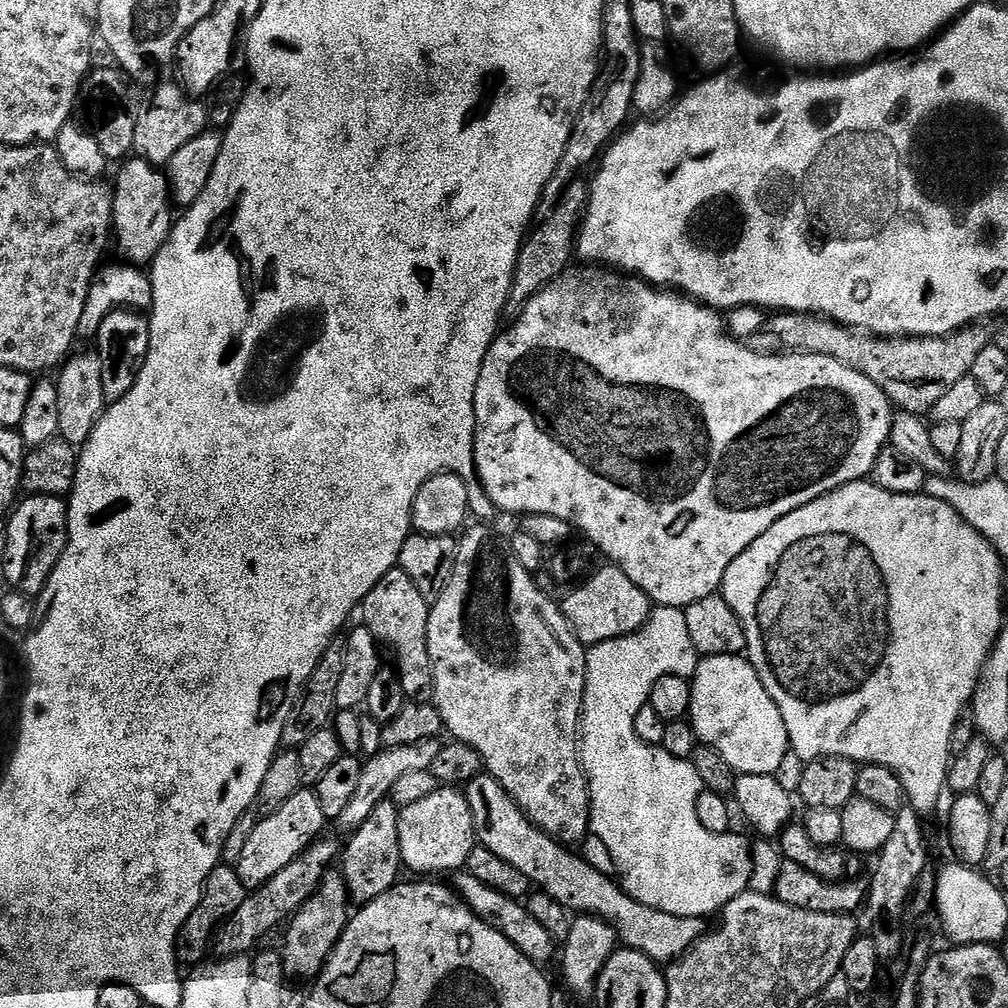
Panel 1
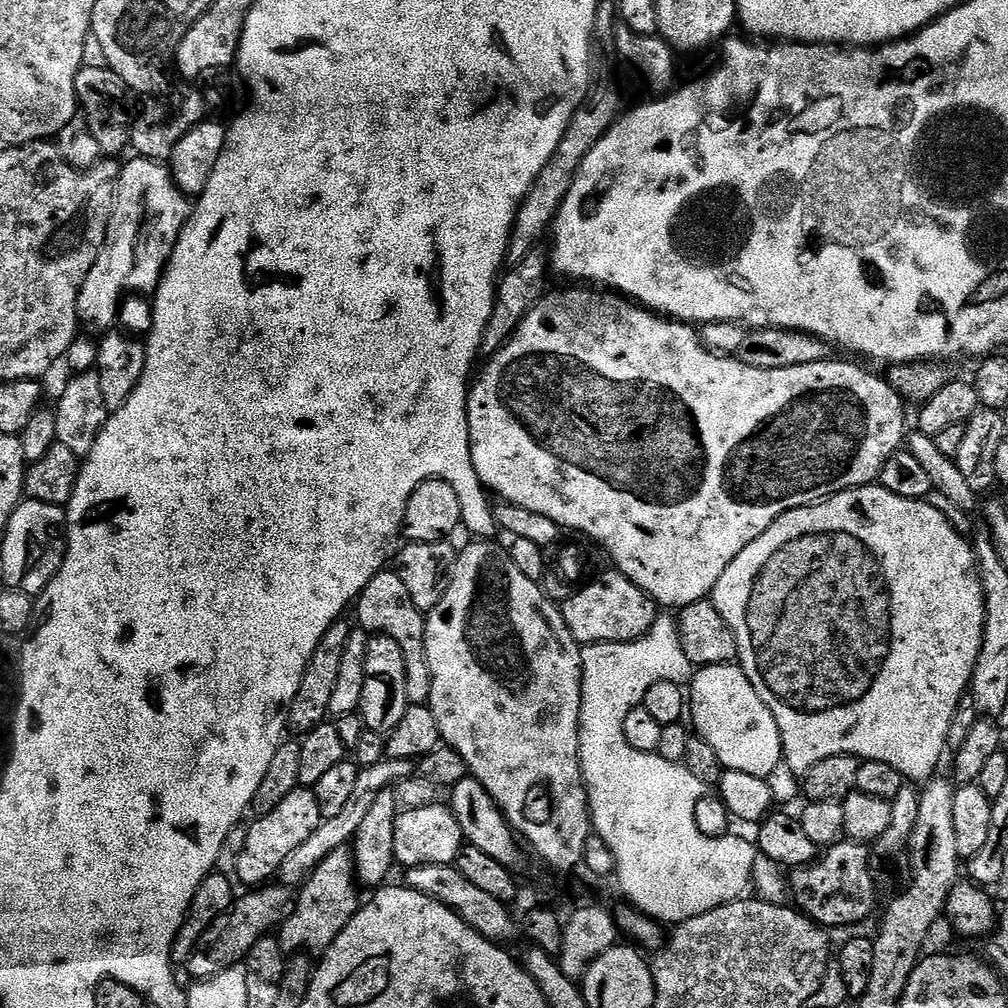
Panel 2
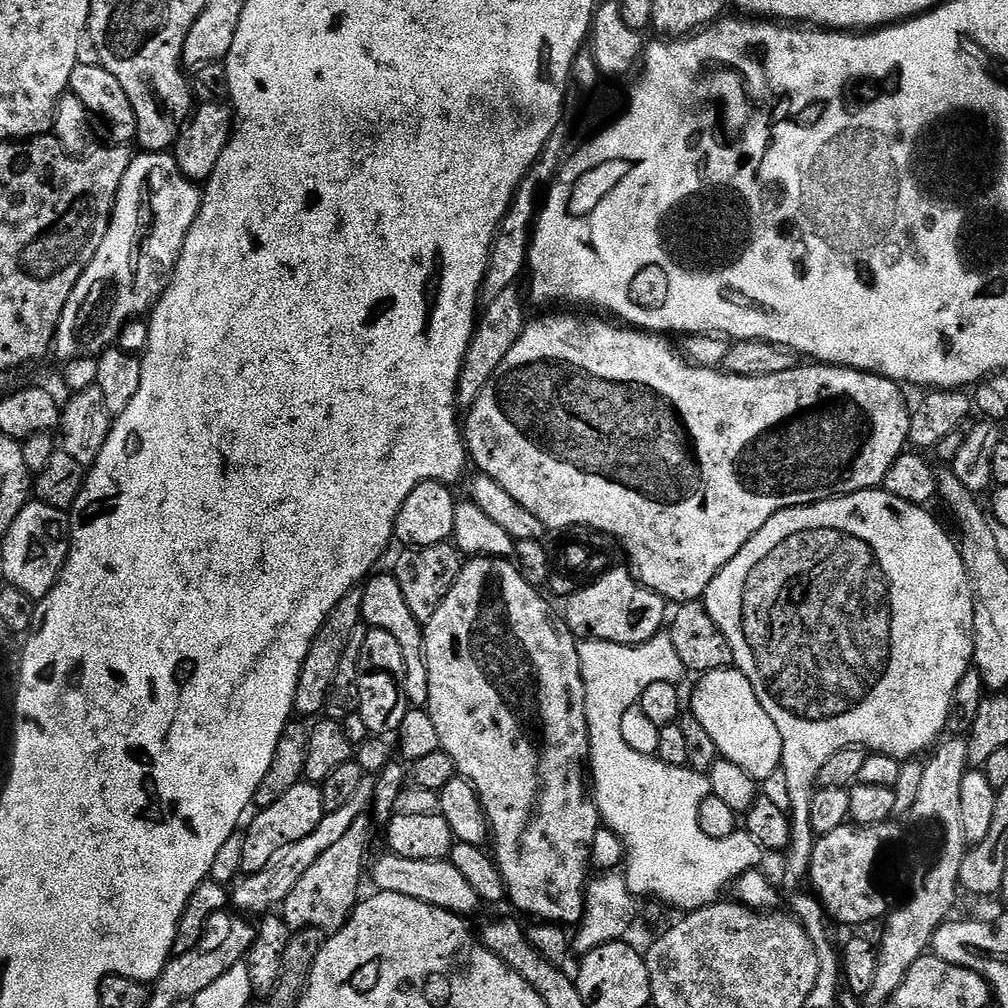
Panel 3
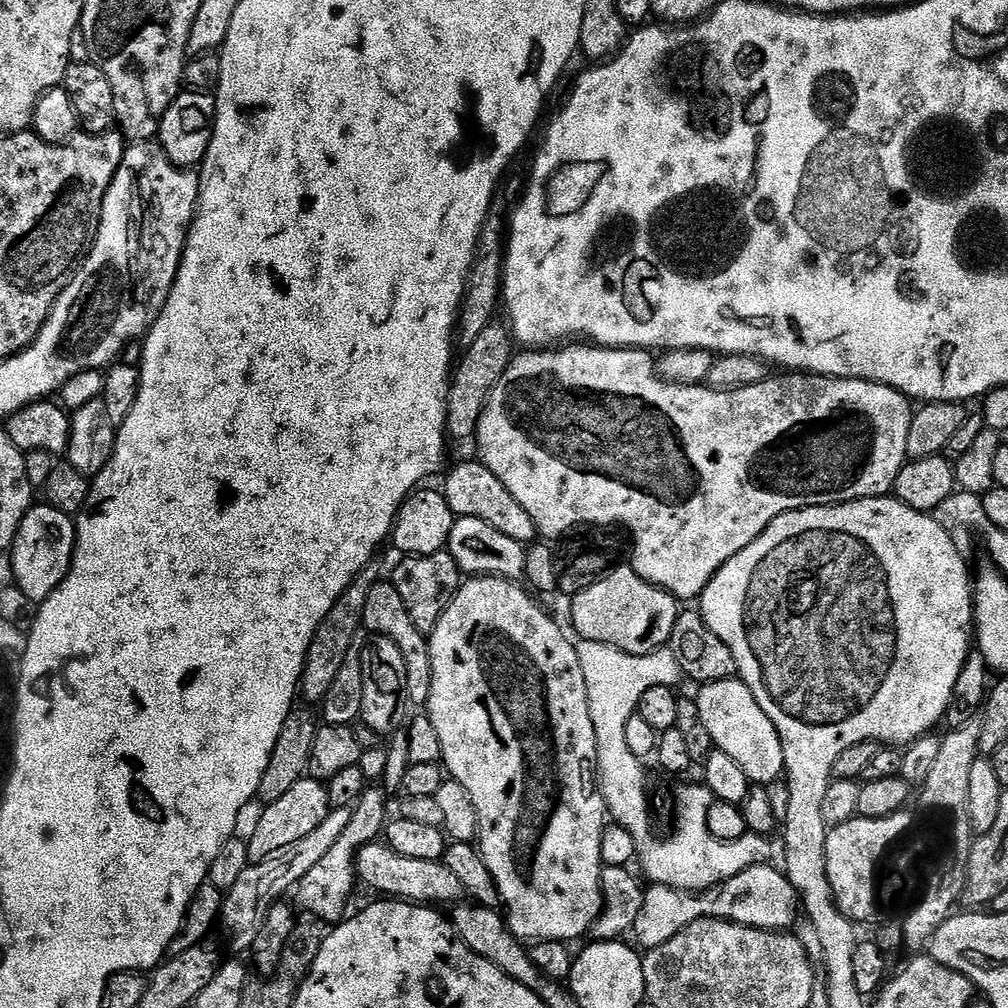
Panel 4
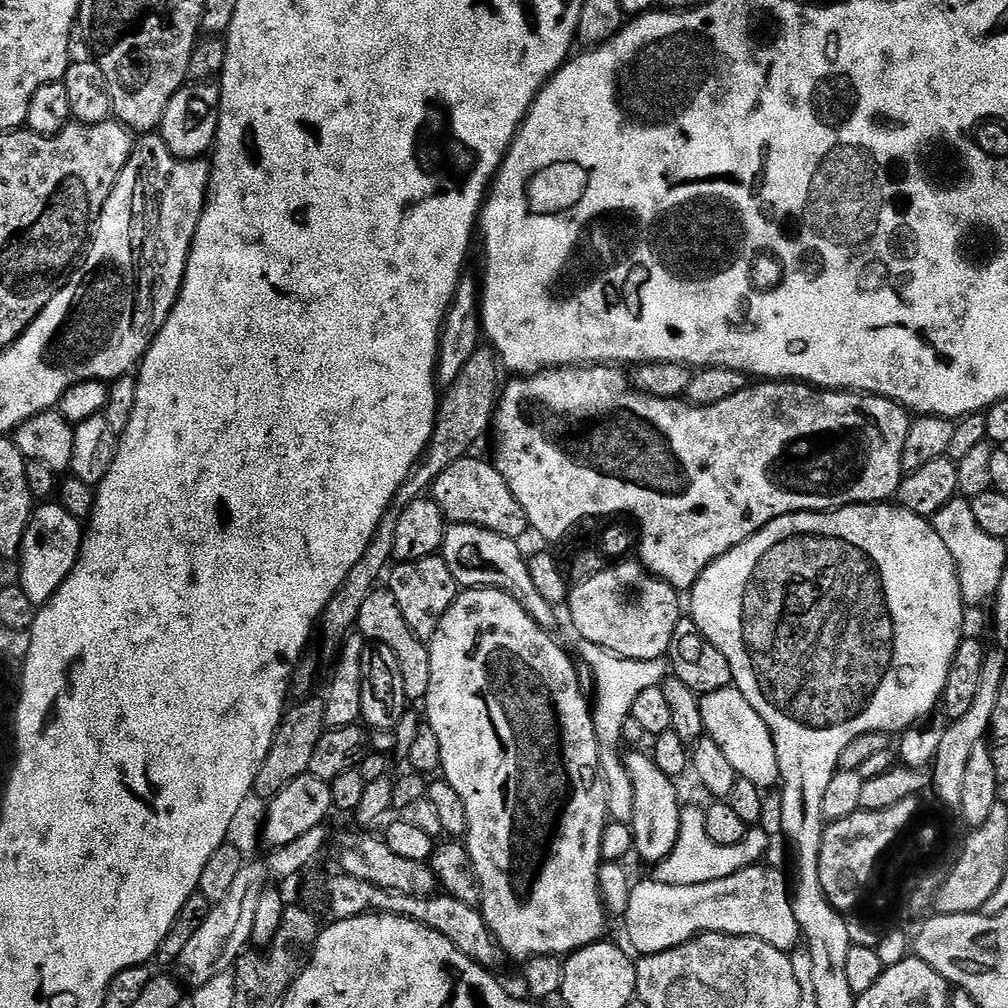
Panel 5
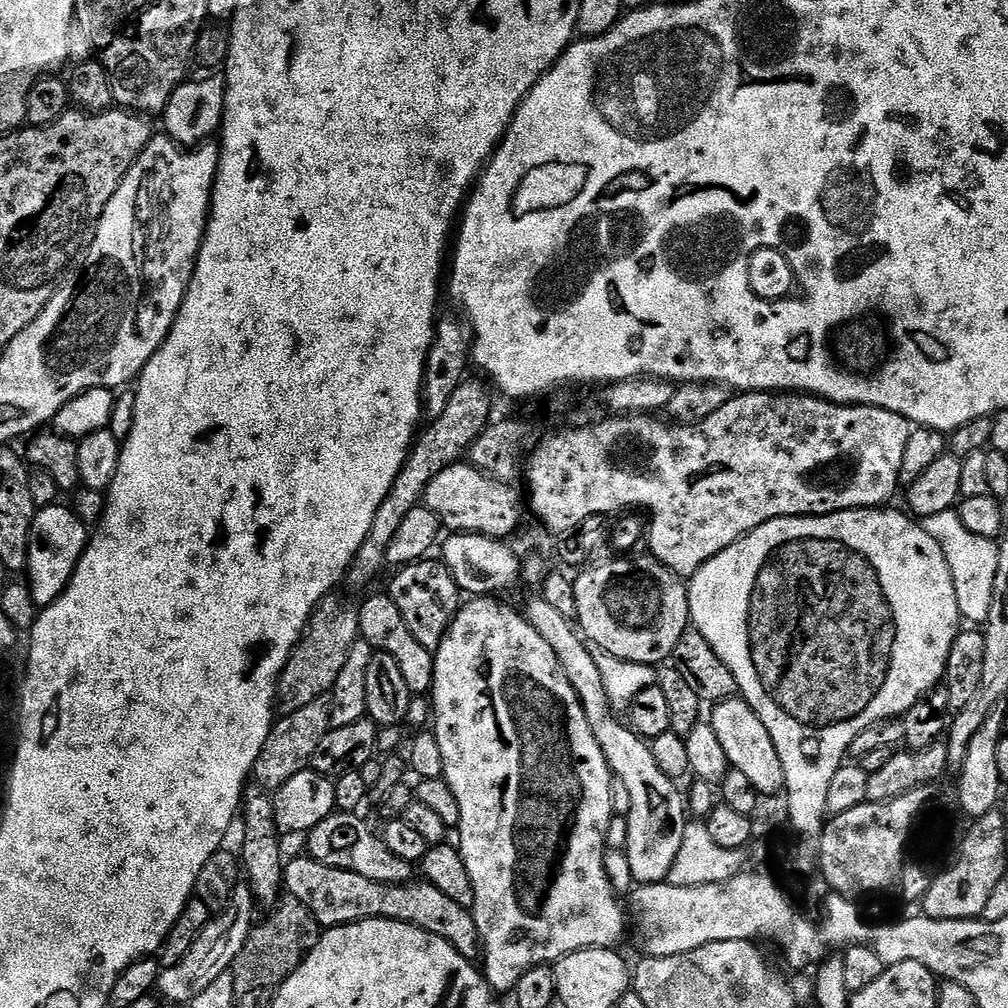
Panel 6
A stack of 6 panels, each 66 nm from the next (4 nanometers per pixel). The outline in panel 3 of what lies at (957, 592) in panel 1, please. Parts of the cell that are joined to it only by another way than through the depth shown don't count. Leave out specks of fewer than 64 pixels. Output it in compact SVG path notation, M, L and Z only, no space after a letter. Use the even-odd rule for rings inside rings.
M880 488L855 492L849 496L836 496L832 500L807 504L801 508L787 508L774 514L774 518L770 518L770 522L766 522L766 526L762 526L762 530L758 530L758 534L754 534L754 538L750 538L750 542L746 542L746 546L742 546L742 550L738 550L734 558L730 558L728 565L704 591L704 608L722 630L732 651L735 667L746 674L746 678L750 678L750 686L754 686L754 694L758 694L762 710L770 714L774 726L778 726L778 734L782 734L780 762L786 774L786 782L782 788L783 791L788 791L787 807L792 821L792 843L786 849L786 857L788 856L788 876L792 880L803 881L812 861L814 833L808 825L808 815L812 793L818 787L822 766L826 766L826 762L830 762L830 758L834 758L838 750L847 748L862 748L869 753L881 752L901 762L919 757L919 752L927 753L945 735L954 690L958 690L958 682L962 682L962 678L973 667L972 584L968 580L968 571L960 557L957 541L948 537L947 530L928 511L927 507L902 502L902 498L894 498L894 494Z

